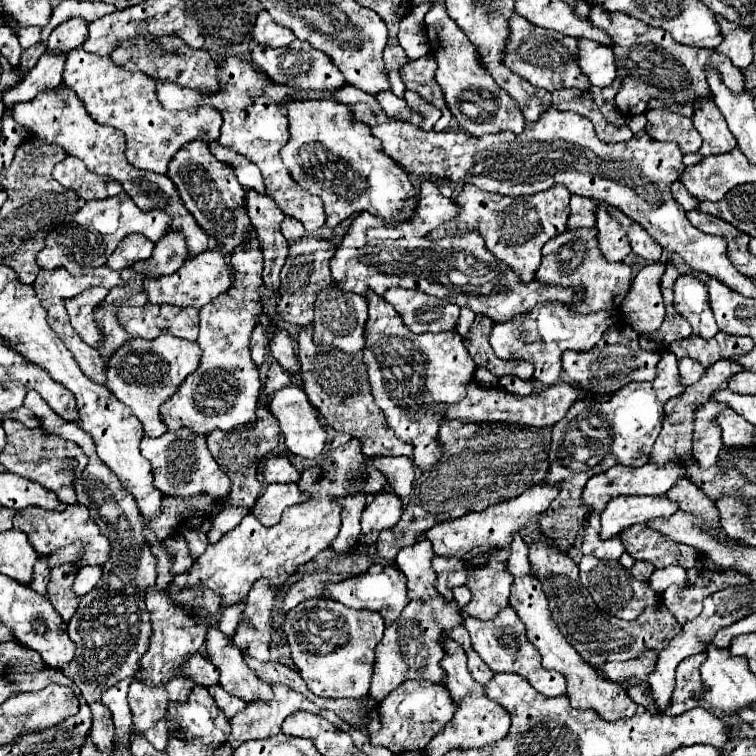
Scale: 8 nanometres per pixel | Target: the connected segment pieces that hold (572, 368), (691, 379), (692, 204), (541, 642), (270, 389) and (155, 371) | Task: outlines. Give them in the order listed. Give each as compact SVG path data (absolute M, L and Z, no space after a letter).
M621 323L613 325L605 331L605 337L589 351L565 351L563 353L563 369L567 377L577 383L579 387L591 391L591 393L615 393L617 389L625 387L631 381L653 381L657 377L657 361L661 359L661 353L645 351L639 347L637 333L631 329L631 325Z
M681 359L679 361L679 373L681 373L683 385L693 385L697 381L697 377L703 377L705 367L693 359Z
M675 181L675 183L671 185L671 189L673 189L673 199L675 199L685 211L697 209L697 205L701 203L701 201L697 201L697 197L693 197L693 195L681 185L681 181Z
M519 533L513 535L511 555L505 561L505 567L513 575L509 605L517 611L519 619L525 623L529 641L539 649L539 653L543 657L543 667L563 673L563 677L567 681L567 697L569 697L571 705L575 709L595 709L601 715L601 719L605 719L605 721L619 721L619 717L633 717L637 705L631 701L625 687L621 687L619 683L613 683L609 679L597 677L596 669L584 661L581 655L565 641L559 625L553 621L553 615L549 613L549 603L547 603L545 591L543 591L543 585L531 573L529 547L521 539Z
M273 363L273 365L269 367L269 375L267 375L267 379L265 379L265 389L263 389L263 393L265 393L265 395L273 395L273 393L277 393L279 389L287 387L289 383L291 383L289 373L287 373L279 363Z
M163 331L153 341L129 339L107 363L107 389L143 423L147 437L161 437L167 429L161 421L159 407L177 391L181 381L199 367L201 349L197 343L179 339L167 331Z

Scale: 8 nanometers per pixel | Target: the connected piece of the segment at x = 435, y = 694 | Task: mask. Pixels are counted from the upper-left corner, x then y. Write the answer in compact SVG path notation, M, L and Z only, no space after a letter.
M425 679L405 681L379 703L381 729L371 735L371 745L387 747L393 753L403 753L409 749L421 751L433 739L433 735L439 733L453 719L455 711L457 703L449 697L449 691L443 685Z

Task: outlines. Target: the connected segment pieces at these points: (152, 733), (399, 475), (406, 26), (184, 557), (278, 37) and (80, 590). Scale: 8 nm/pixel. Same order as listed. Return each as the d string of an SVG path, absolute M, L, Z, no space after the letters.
M161 719L161 721L157 721L157 725L155 727L151 727L151 729L147 729L145 731L145 737L147 737L147 741L155 747L155 749L159 749L159 751L165 751L167 749L167 743L169 743L169 737L181 737L181 739L185 739L185 735L181 733L181 729L175 725L175 723L167 723L167 719Z
M375 457L369 461L369 465L375 465L387 477L395 495L405 497L411 493L415 471L413 461L409 457Z
M424 3L418 6L412 6L409 15L401 21L399 29L399 43L405 49L409 59L429 55L429 39L425 33L424 17L429 11L432 3Z
M173 535L169 539L165 539L165 549L173 553L173 573L181 573L185 569L191 567L193 563L193 557L189 557L189 547L185 545L185 541L181 541L181 537Z
M261 11L257 17L257 23L255 23L255 29L253 29L253 39L259 45L285 47L295 39L295 35L291 29L275 23L267 11Z
M83 567L79 569L81 573L77 573L75 577L75 583L73 583L73 593L77 597L83 597L87 595L95 585L97 581L101 579L101 567Z

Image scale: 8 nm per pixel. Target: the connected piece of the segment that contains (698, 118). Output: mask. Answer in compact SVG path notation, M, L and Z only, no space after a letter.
M701 97L701 101L695 101L693 125L703 137L703 145L701 145L701 151L683 157L685 165L697 165L703 157L729 153L737 147L735 137L727 129L725 117L717 109L717 105L713 101L705 101L705 97Z

